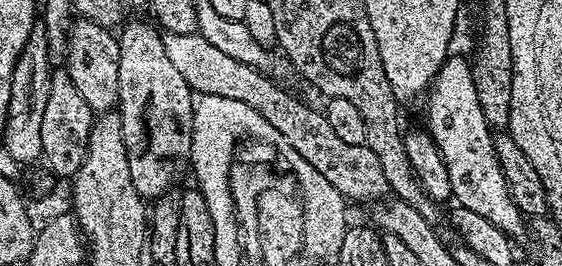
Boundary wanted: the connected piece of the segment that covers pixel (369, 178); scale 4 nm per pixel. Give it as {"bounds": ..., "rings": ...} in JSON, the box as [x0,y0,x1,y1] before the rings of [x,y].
{"bounds":[163,33,388,203],"rings":[[[163,33],[165,55],[173,62],[173,67],[185,78],[185,83],[196,94],[221,95],[221,99],[237,99],[265,119],[276,131],[285,135],[289,147],[310,163],[348,202],[371,201],[379,203],[388,196],[385,174],[381,167],[381,159],[373,155],[367,144],[354,145],[345,143],[333,131],[333,127],[325,119],[322,108],[314,109],[306,105],[299,97],[294,97],[287,89],[278,85],[278,80],[259,73],[253,67],[245,67],[245,63],[237,63],[237,59],[225,55],[217,47],[213,47],[199,33],[189,35],[173,35]]]}

